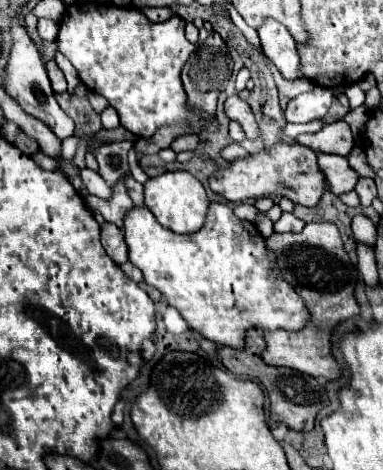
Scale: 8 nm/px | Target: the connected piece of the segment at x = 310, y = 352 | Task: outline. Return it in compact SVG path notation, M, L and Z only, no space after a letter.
M308 223L300 233L272 233L266 241L266 251L272 257L278 273L286 279L296 293L304 299L308 309L308 321L300 331L266 331L266 349L262 359L266 365L290 367L316 379L332 381L340 375L340 365L330 353L332 327L348 317L360 313L354 299L354 283L358 281L356 265L342 249L342 239L334 223Z

